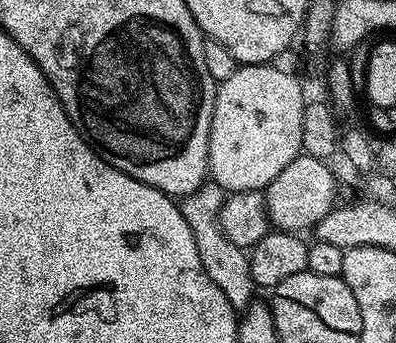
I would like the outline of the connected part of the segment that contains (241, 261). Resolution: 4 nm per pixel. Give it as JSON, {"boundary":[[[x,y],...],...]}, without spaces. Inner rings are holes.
{"boundary":[[[208,181],[196,194],[183,196],[180,212],[182,217],[186,217],[186,225],[190,225],[190,233],[194,233],[194,245],[198,245],[202,269],[206,269],[210,281],[214,281],[214,285],[222,289],[226,301],[230,301],[232,308],[240,313],[254,302],[255,295],[252,294],[257,294],[258,288],[250,277],[250,265],[245,248],[234,245],[234,241],[230,241],[220,228],[220,210],[225,198],[225,191],[217,183]]]}

